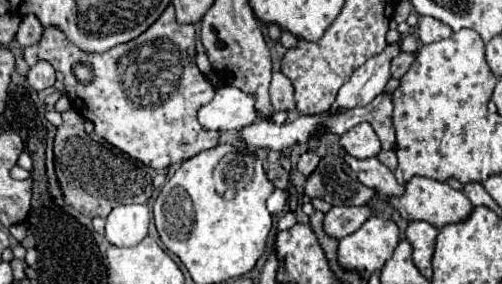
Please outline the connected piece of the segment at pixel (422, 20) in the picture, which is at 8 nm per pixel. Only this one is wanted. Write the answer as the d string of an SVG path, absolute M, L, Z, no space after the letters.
M419 17L417 35L419 35L421 43L433 43L433 41L441 41L445 37L451 37L453 29L435 17Z

